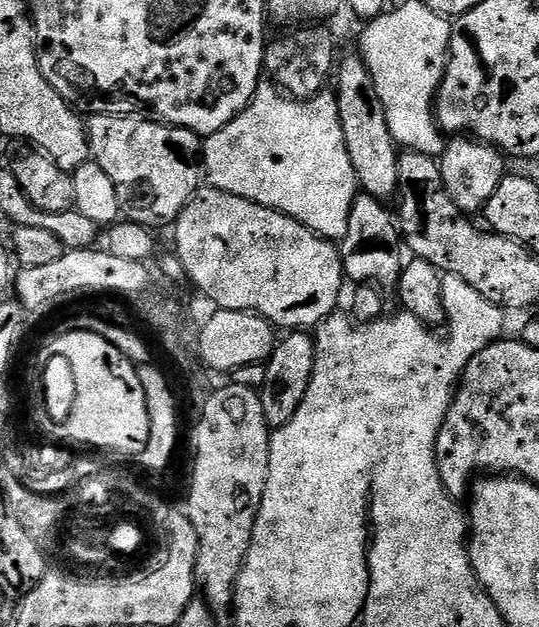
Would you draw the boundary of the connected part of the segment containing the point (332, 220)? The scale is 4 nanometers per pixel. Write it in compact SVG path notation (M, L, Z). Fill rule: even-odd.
M260 83L253 99L247 104L247 109L239 113L233 120L227 124L221 131L217 131L213 136L206 138L205 141L205 177L207 177L214 188L225 191L229 195L237 195L257 203L261 207L276 209L279 213L289 215L293 219L300 221L305 227L309 227L315 233L320 233L328 241L336 243L342 242L345 231L349 231L349 215L356 197L361 190L359 180L353 171L353 163L349 157L349 151L345 145L345 131L341 125L341 115L339 114L339 101L335 98L334 92L324 91L315 97L306 99L296 99L282 91L274 84Z

